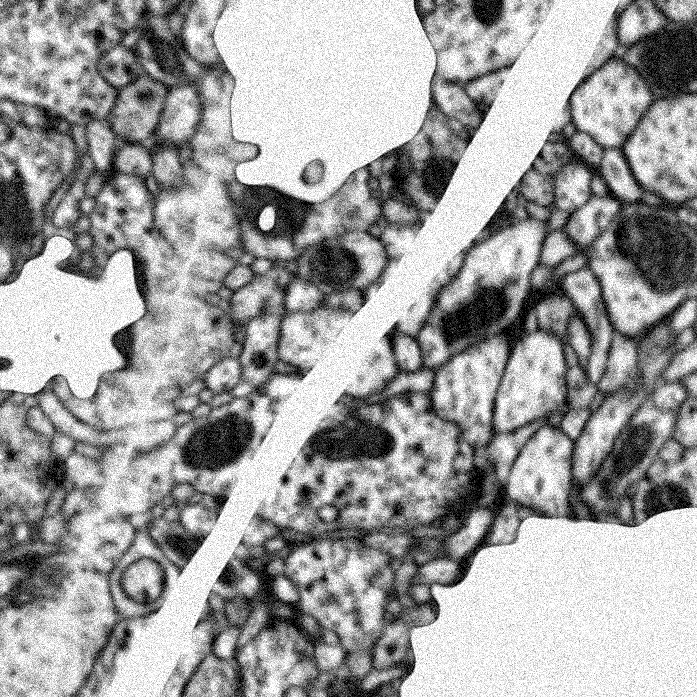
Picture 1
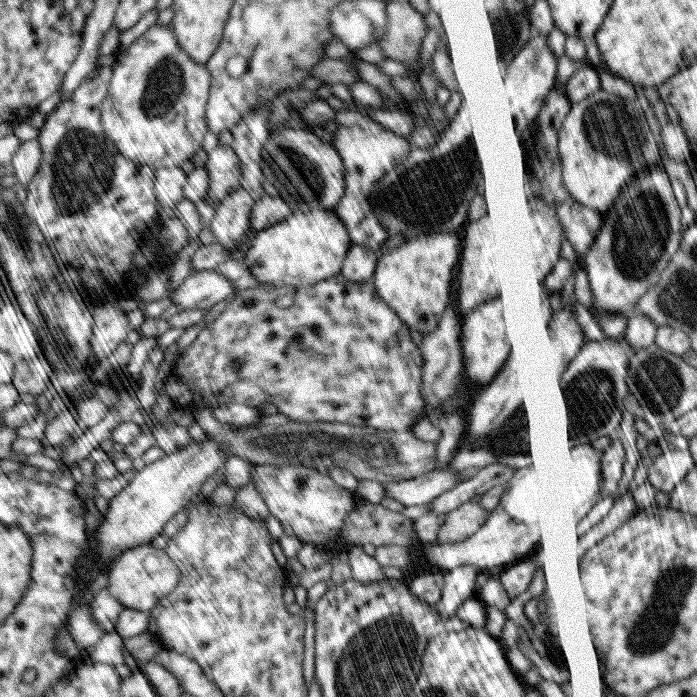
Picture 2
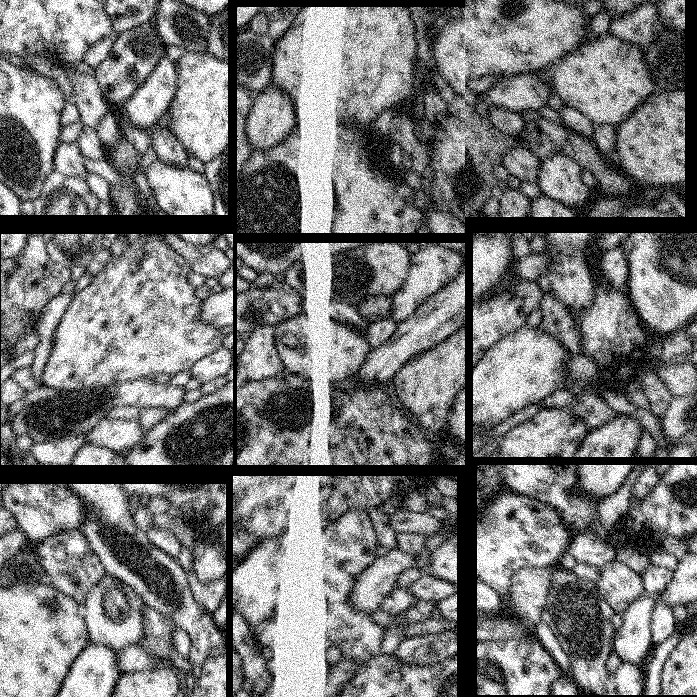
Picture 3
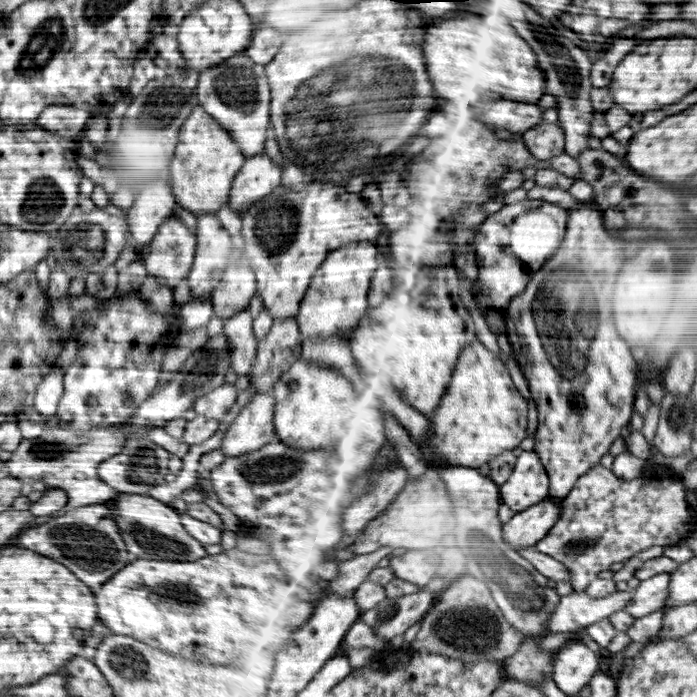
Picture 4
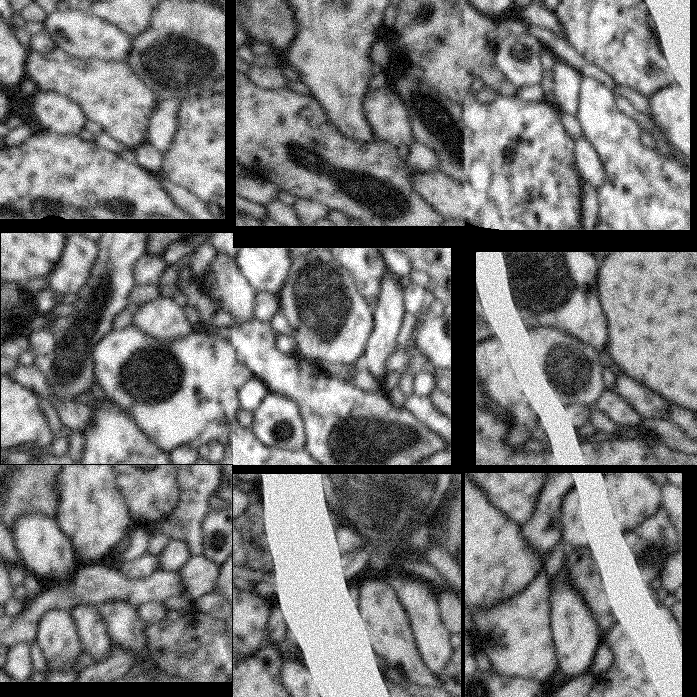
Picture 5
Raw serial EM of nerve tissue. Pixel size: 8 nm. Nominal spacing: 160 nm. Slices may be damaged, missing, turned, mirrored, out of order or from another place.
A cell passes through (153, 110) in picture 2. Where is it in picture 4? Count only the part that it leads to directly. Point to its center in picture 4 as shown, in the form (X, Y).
(168, 260)

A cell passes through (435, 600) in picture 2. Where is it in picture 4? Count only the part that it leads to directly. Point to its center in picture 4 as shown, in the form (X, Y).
(418, 567)

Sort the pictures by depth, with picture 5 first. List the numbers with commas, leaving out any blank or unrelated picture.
5, 4, 3, 1, 2

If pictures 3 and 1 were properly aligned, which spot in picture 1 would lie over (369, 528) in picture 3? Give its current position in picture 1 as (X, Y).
(399, 541)

